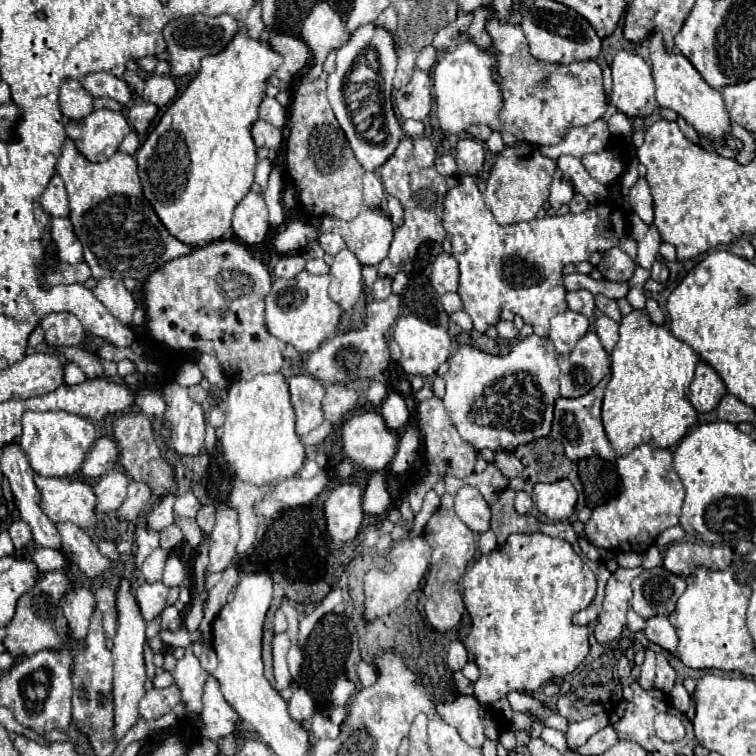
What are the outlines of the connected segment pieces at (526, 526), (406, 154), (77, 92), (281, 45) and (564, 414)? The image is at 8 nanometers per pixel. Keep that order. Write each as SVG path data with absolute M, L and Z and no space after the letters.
M504 489L502 495L498 497L498 501L492 505L492 531L498 539L498 545L504 545L508 535L512 533L532 533L532 529L536 529L538 525L538 531L544 531L548 535L552 535L552 523L534 523L530 521L530 517L524 517L524 515L518 515L514 511L514 489Z
M406 137L400 141L396 153L380 167L380 179L388 195L396 197L404 207L404 225L394 231L394 239L390 245L388 257L378 265L378 273L384 277L394 277L404 269L408 261L412 261L418 253L418 247L428 241L442 243L444 229L442 229L442 211L444 211L444 195L456 187L458 177L444 177L434 167L422 169L414 163L412 157L412 139Z
M64 81L60 85L60 111L64 117L78 121L92 113L92 95L86 93L86 89L80 85L80 81Z
M272 33L270 39L268 39L268 45L276 53L280 53L282 59L284 59L284 63L278 67L276 75L282 75L282 73L294 75L294 73L298 73L310 57L310 49L306 47L306 43L302 39L294 39L294 37L288 37L288 35Z
M606 379L600 381L592 391L588 391L582 397L576 399L564 399L560 397L556 401L556 409L554 409L554 423L552 423L552 439L560 441L564 445L564 451L568 455L568 459L578 461L578 459L588 459L588 457L600 457L606 461L614 461L616 459L616 451L612 449L604 427L602 427L602 419L600 419L600 407L602 407L602 397L604 397L604 387L606 387Z

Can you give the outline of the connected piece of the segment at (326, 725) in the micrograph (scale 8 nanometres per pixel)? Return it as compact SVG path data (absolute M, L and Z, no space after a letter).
M314 715L314 719L312 719L312 735L316 739L336 737L338 733L340 733L340 727L334 725L326 715Z

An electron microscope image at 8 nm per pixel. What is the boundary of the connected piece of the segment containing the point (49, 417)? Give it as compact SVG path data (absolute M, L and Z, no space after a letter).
M26 411L22 417L20 447L28 455L28 461L38 475L46 475L46 477L74 475L80 469L94 439L96 439L94 425L86 417L68 411L46 411L46 413Z

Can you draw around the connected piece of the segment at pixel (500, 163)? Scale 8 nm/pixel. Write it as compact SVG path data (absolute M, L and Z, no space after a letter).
M532 145L506 147L498 155L490 171L486 193L484 193L484 201L488 209L494 213L496 221L500 225L512 225L512 223L534 219L540 207L548 201L554 171L556 171L556 163L548 157L542 157L538 147L532 147Z

